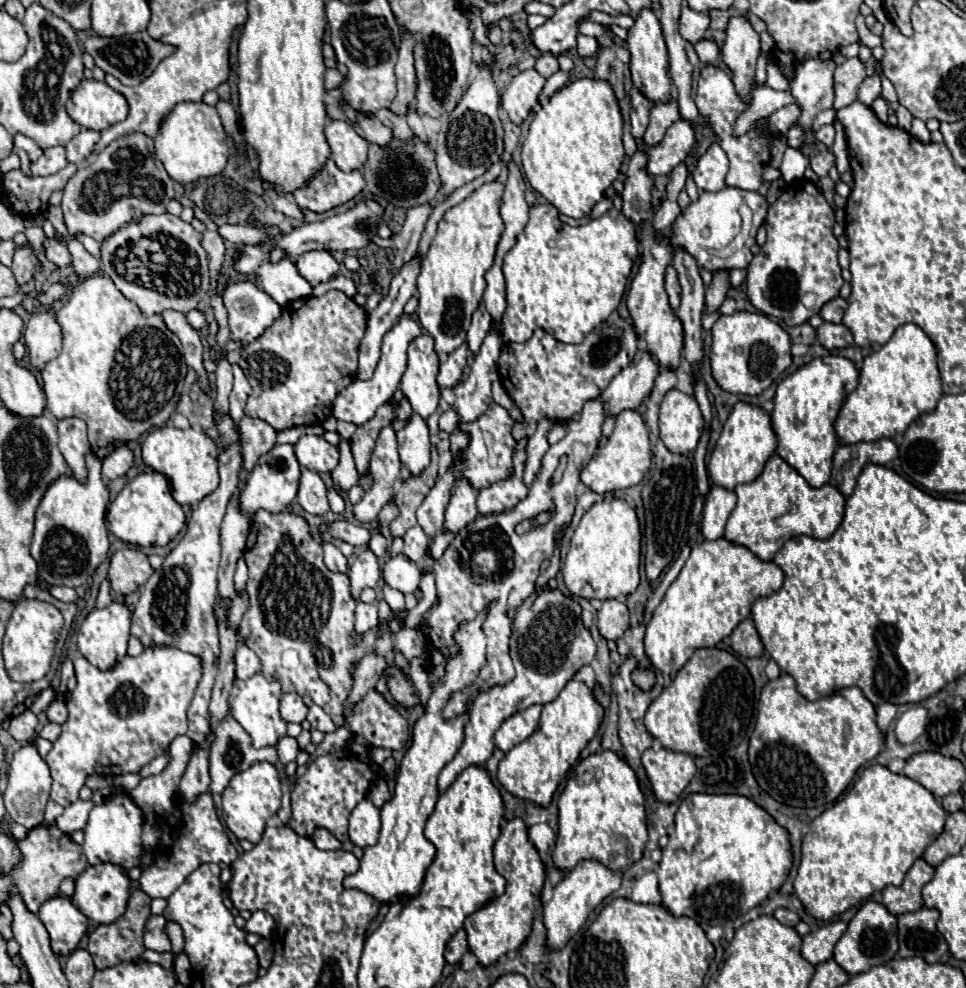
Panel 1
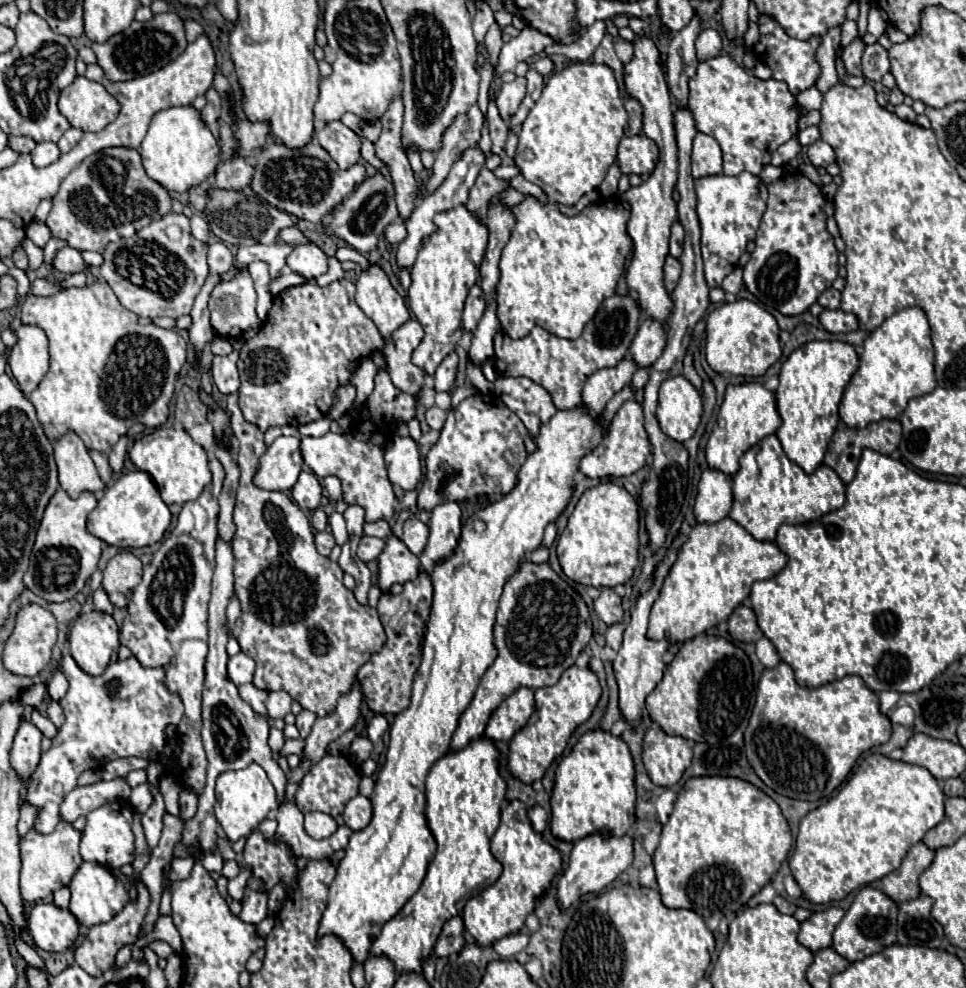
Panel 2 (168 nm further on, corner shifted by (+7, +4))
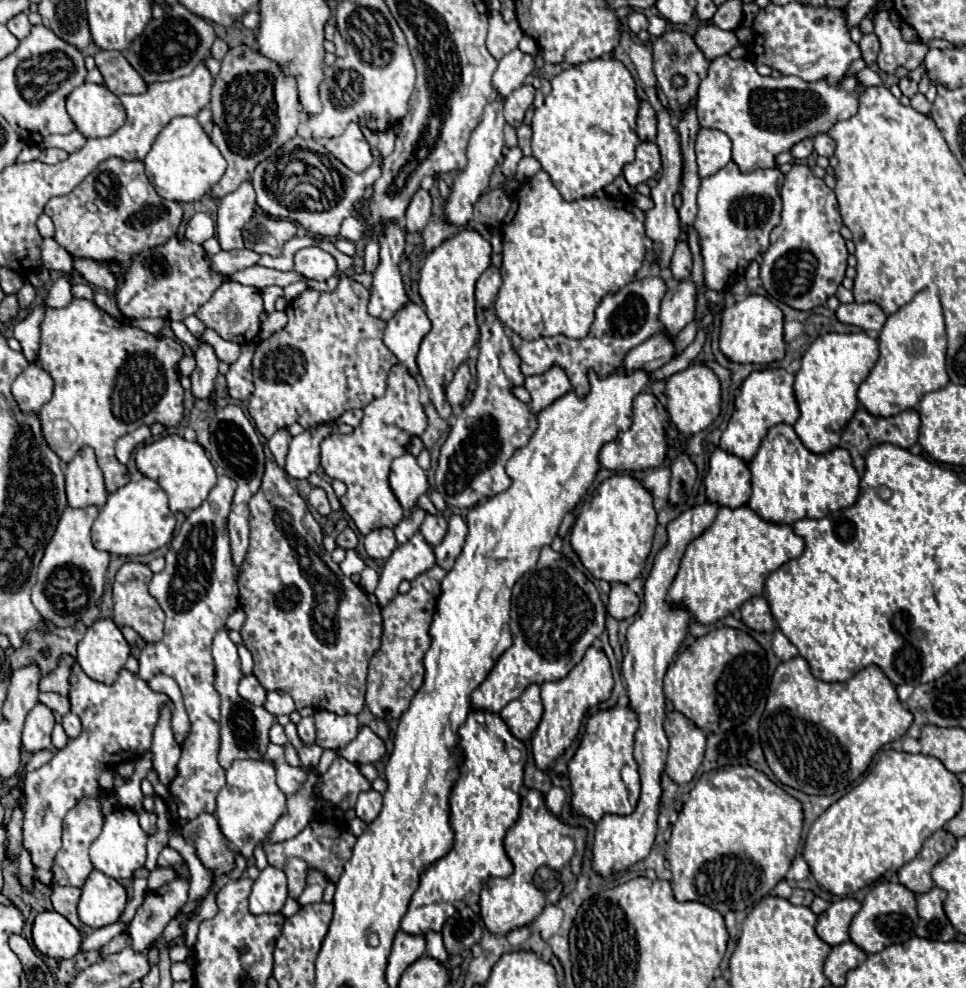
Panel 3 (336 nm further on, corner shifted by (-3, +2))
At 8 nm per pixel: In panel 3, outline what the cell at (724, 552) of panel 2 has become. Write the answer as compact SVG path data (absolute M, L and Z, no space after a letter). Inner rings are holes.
M748 504L740 508L720 506L708 530L694 538L676 572L668 592L668 602L686 606L700 624L712 624L722 616L734 614L748 598L764 590L766 576L804 552L804 540L790 524L774 524L760 518Z

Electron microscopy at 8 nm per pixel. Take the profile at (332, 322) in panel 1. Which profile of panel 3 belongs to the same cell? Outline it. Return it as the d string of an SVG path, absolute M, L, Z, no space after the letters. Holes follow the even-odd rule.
M348 276L340 278L340 284L332 294L306 290L300 298L286 306L288 324L280 332L272 334L272 338L258 344L252 360L256 388L250 396L248 412L264 438L272 438L276 430L288 428L294 422L306 428L328 420L338 420L346 410L364 408L374 398L384 396L388 370L398 362L398 358L382 342L386 322L372 318L366 310L368 294L368 288Z

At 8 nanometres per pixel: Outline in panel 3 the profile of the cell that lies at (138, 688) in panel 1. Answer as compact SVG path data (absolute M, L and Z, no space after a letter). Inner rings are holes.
M76 664L72 668L76 684L70 688L70 710L82 720L82 734L58 750L50 762L30 772L24 780L24 848L28 850L34 876L40 884L52 884L52 858L60 850L62 820L66 812L82 798L100 798L102 790L98 778L102 770L118 766L128 760L136 760L152 746L152 732L160 716L162 704L170 698L166 694L152 692L140 678L122 670L112 686L88 678Z

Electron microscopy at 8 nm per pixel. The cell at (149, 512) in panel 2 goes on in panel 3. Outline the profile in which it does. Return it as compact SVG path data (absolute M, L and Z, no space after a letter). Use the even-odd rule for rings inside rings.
M142 478L128 482L108 496L108 502L100 508L100 514L92 526L92 542L98 550L116 556L140 556L166 546L172 540L174 514L168 508L168 498L158 482Z

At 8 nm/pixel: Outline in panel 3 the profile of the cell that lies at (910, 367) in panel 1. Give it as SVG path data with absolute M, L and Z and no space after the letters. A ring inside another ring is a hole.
M936 288L920 290L912 302L890 314L880 336L880 358L860 384L858 400L874 416L894 416L914 408L926 392L948 384L946 374L946 328Z

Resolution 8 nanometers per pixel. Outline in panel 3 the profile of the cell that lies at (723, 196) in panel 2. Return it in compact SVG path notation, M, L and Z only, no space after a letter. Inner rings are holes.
M728 162L722 170L716 174L702 178L700 190L698 190L698 214L694 220L694 228L700 238L700 252L704 260L704 282L710 290L724 292L730 290L740 278L744 278L744 272L748 264L768 250L768 236L780 222L780 210L782 210L782 198L780 198L780 184L784 176L778 168L766 168L766 170L754 170L754 172L740 172L736 162Z

